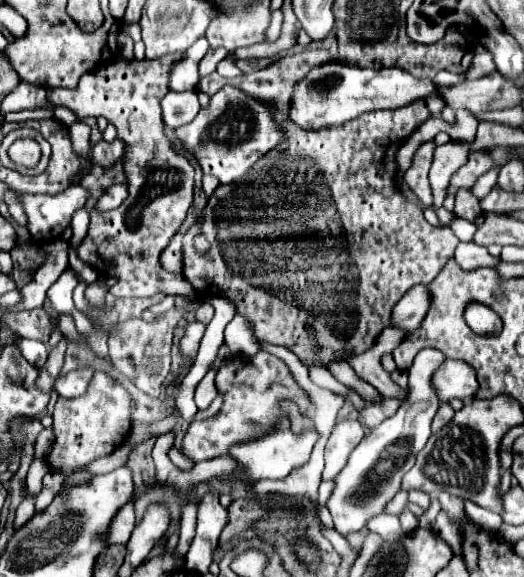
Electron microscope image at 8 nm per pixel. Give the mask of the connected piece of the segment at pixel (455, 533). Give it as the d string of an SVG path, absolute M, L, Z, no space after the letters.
M443 510L439 512L432 530L451 546L454 555L462 554L462 534Z

